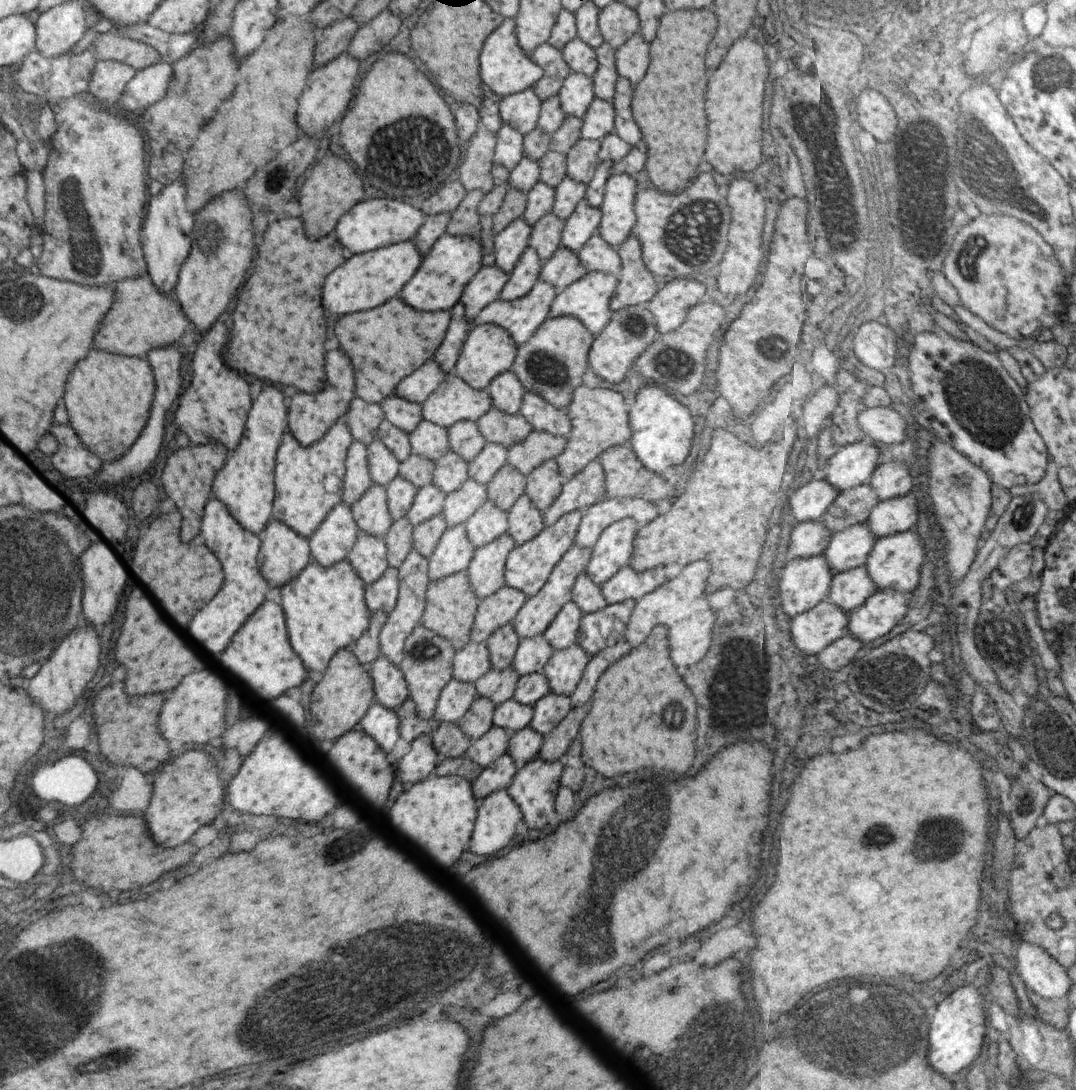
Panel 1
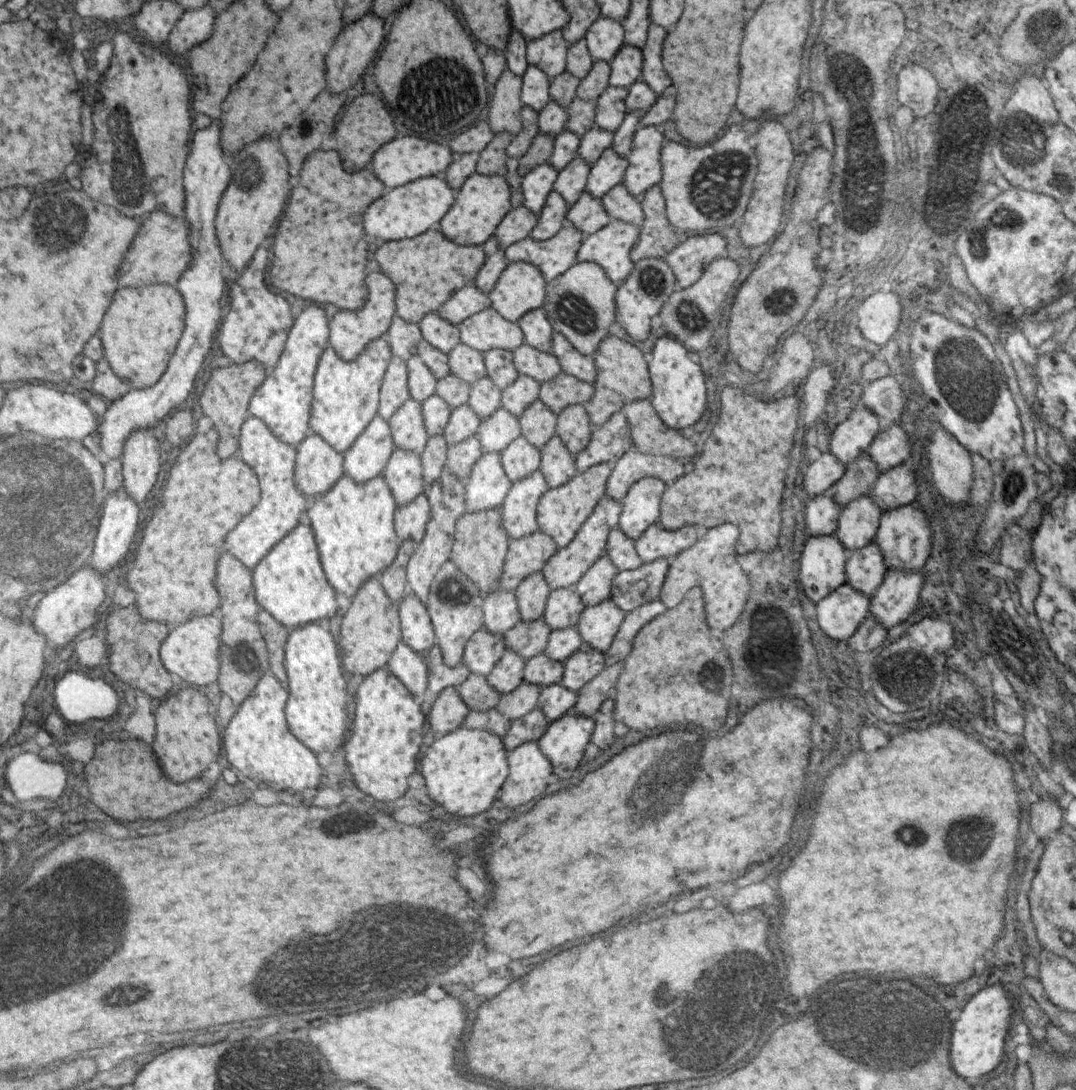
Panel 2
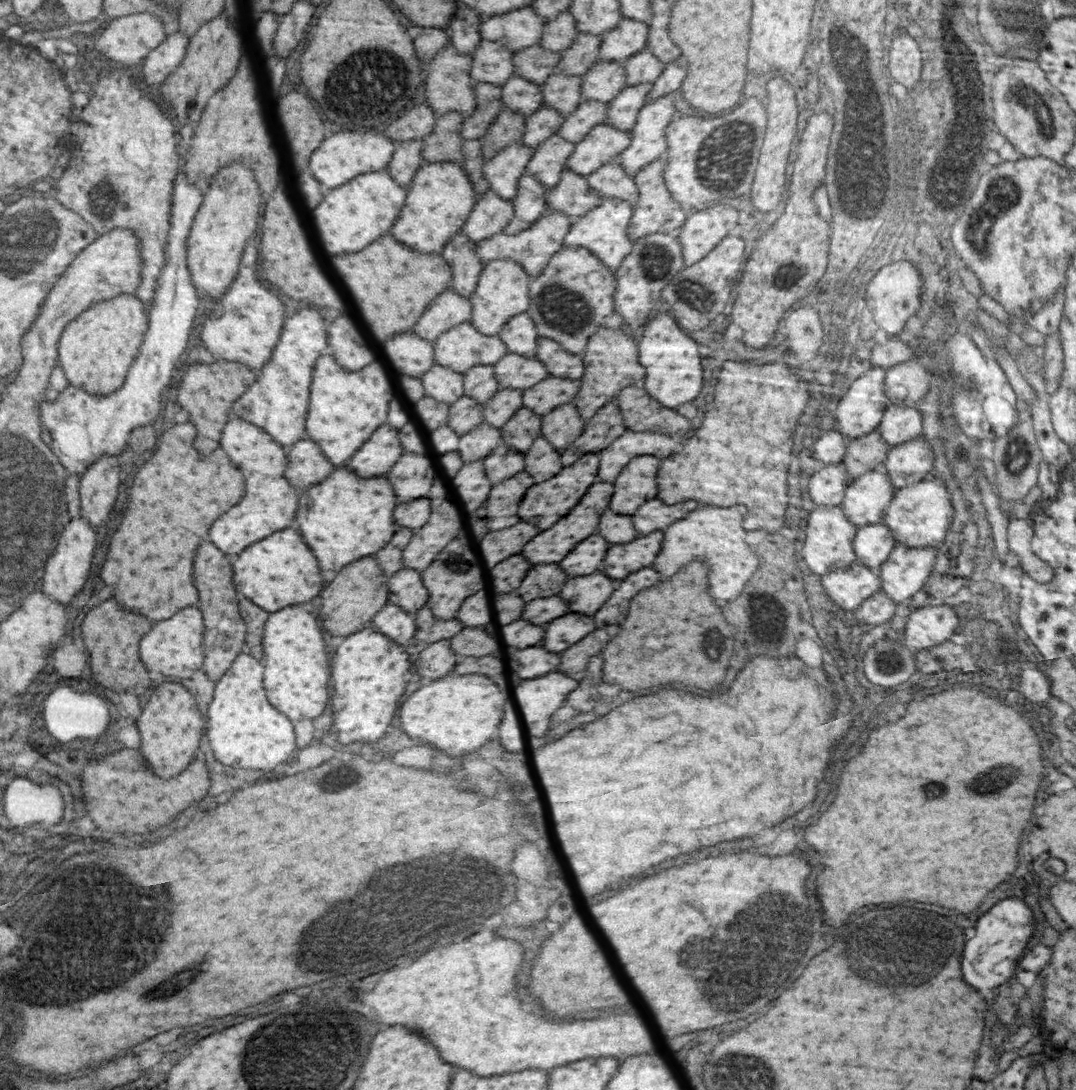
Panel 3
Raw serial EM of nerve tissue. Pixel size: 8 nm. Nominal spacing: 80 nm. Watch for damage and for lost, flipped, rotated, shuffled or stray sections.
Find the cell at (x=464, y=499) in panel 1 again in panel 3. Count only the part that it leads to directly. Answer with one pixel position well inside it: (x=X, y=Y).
(x=476, y=445)

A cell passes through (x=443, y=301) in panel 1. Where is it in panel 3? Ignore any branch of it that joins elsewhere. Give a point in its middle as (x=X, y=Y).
(x=441, y=194)

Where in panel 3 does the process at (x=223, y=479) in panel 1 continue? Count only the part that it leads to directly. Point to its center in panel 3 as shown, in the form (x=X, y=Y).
(x=276, y=405)

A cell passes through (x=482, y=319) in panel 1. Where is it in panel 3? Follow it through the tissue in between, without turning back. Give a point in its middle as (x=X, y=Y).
(x=533, y=249)

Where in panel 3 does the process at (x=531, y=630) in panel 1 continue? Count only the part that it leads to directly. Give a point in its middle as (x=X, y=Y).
(x=550, y=545)

